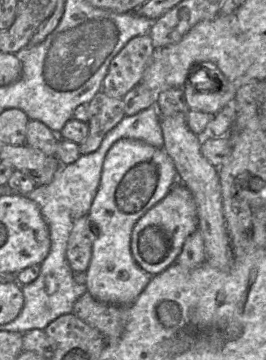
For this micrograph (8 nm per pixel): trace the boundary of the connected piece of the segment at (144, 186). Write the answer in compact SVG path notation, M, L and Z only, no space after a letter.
M130 138L119 139L111 146L88 213L93 240L85 285L95 299L130 306L149 284L152 276L137 264L131 254L132 229L149 209L169 193L177 180L175 165L163 148Z

